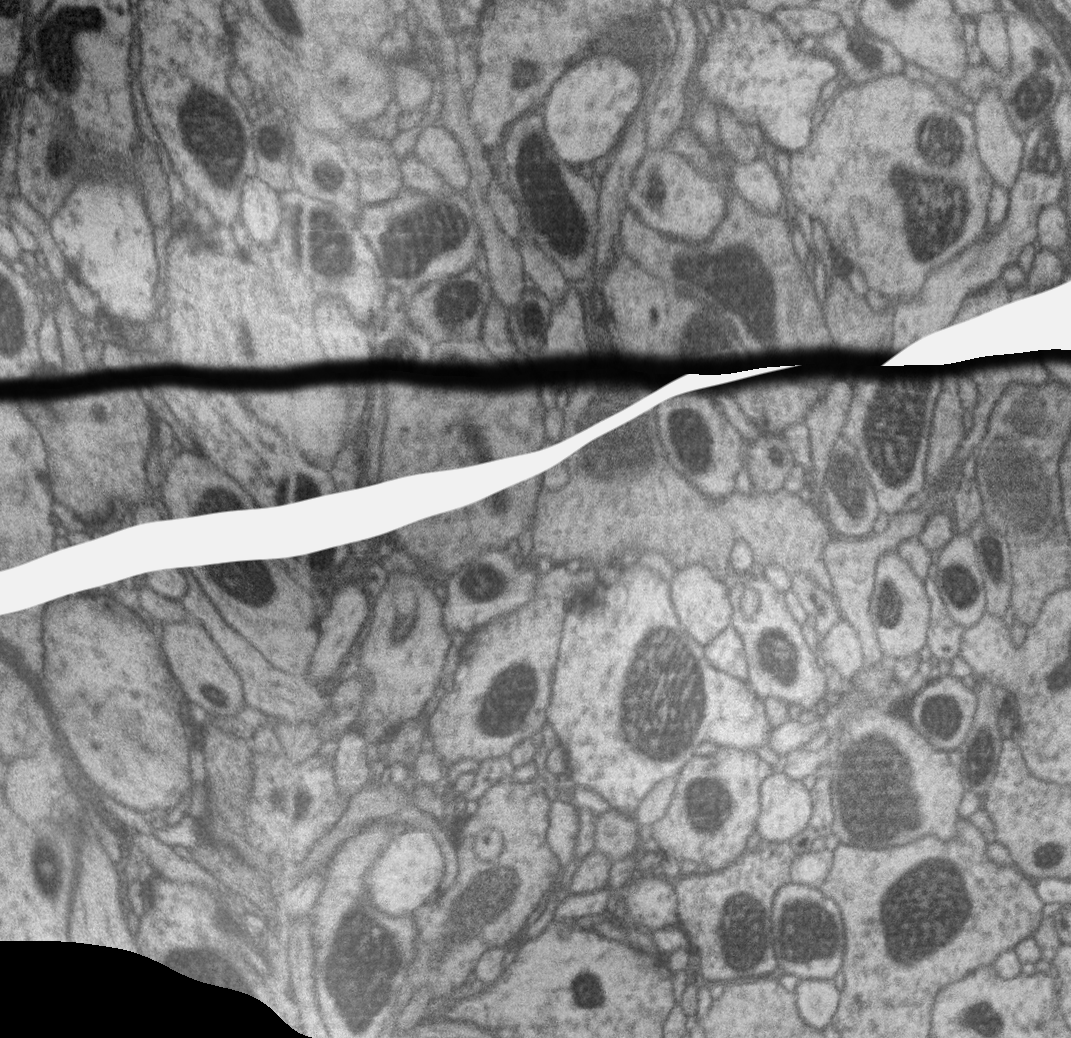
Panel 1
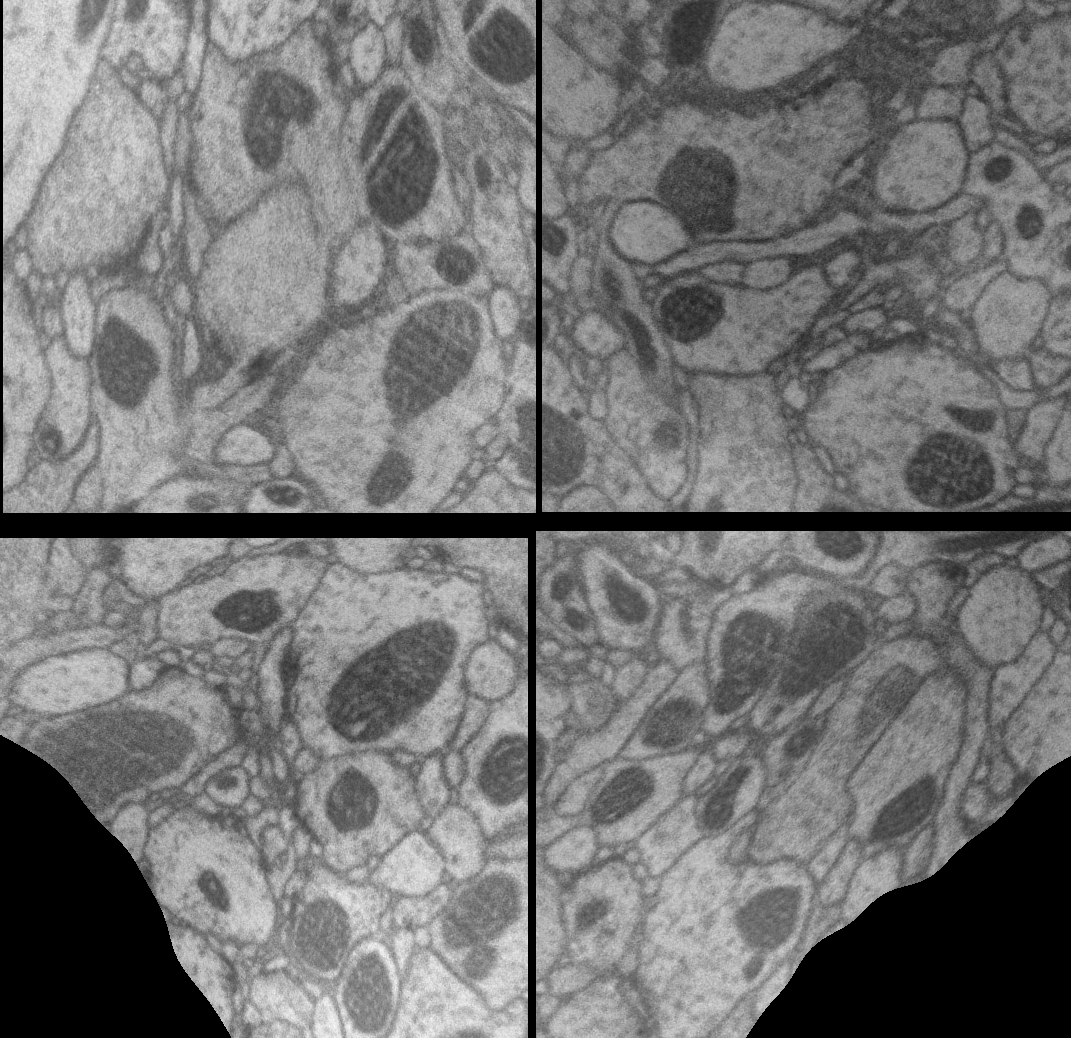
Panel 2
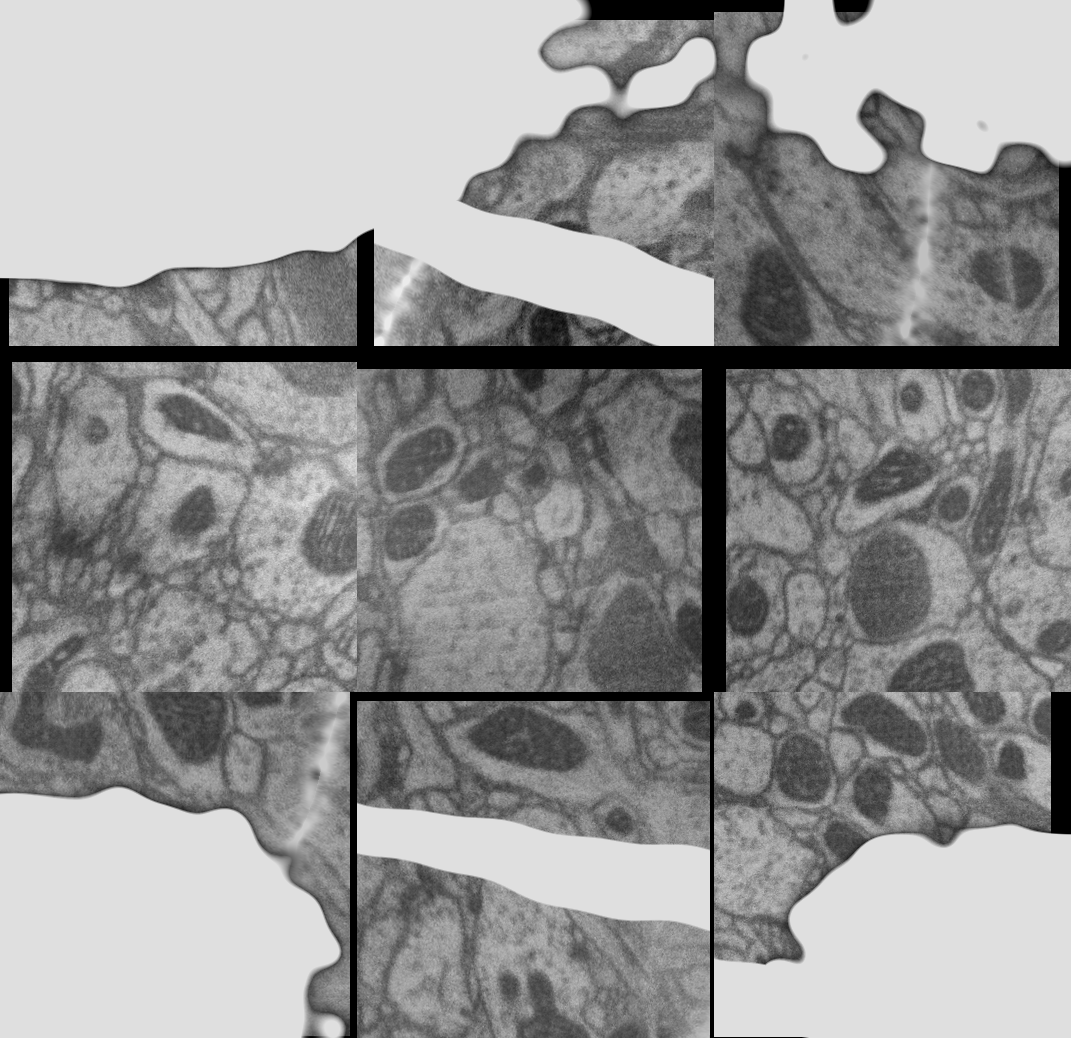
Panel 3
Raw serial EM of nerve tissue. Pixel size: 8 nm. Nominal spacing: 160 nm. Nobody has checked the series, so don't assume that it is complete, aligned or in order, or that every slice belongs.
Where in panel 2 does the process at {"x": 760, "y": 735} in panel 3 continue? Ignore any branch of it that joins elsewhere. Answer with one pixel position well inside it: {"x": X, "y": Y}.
{"x": 921, "y": 170}

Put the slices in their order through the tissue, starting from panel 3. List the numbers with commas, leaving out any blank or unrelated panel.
3, 1, 2

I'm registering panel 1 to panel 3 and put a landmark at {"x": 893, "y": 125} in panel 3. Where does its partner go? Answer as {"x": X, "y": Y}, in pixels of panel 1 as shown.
{"x": 200, "y": 615}

